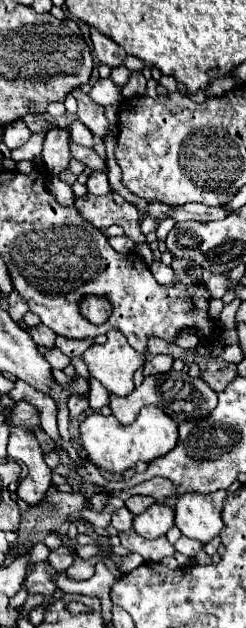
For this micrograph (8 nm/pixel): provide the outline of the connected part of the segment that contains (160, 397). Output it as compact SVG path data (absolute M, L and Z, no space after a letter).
M187 370L181 372L165 372L161 376L147 376L143 380L143 384L139 388L135 388L131 394L127 396L117 396L113 392L109 392L109 406L113 410L113 416L121 422L121 424L131 424L135 422L135 418L139 416L141 406L159 406L169 418L173 418L175 422L187 422L187 420L201 420L207 418L213 408L217 406L217 394L199 378L191 378L187 374Z

